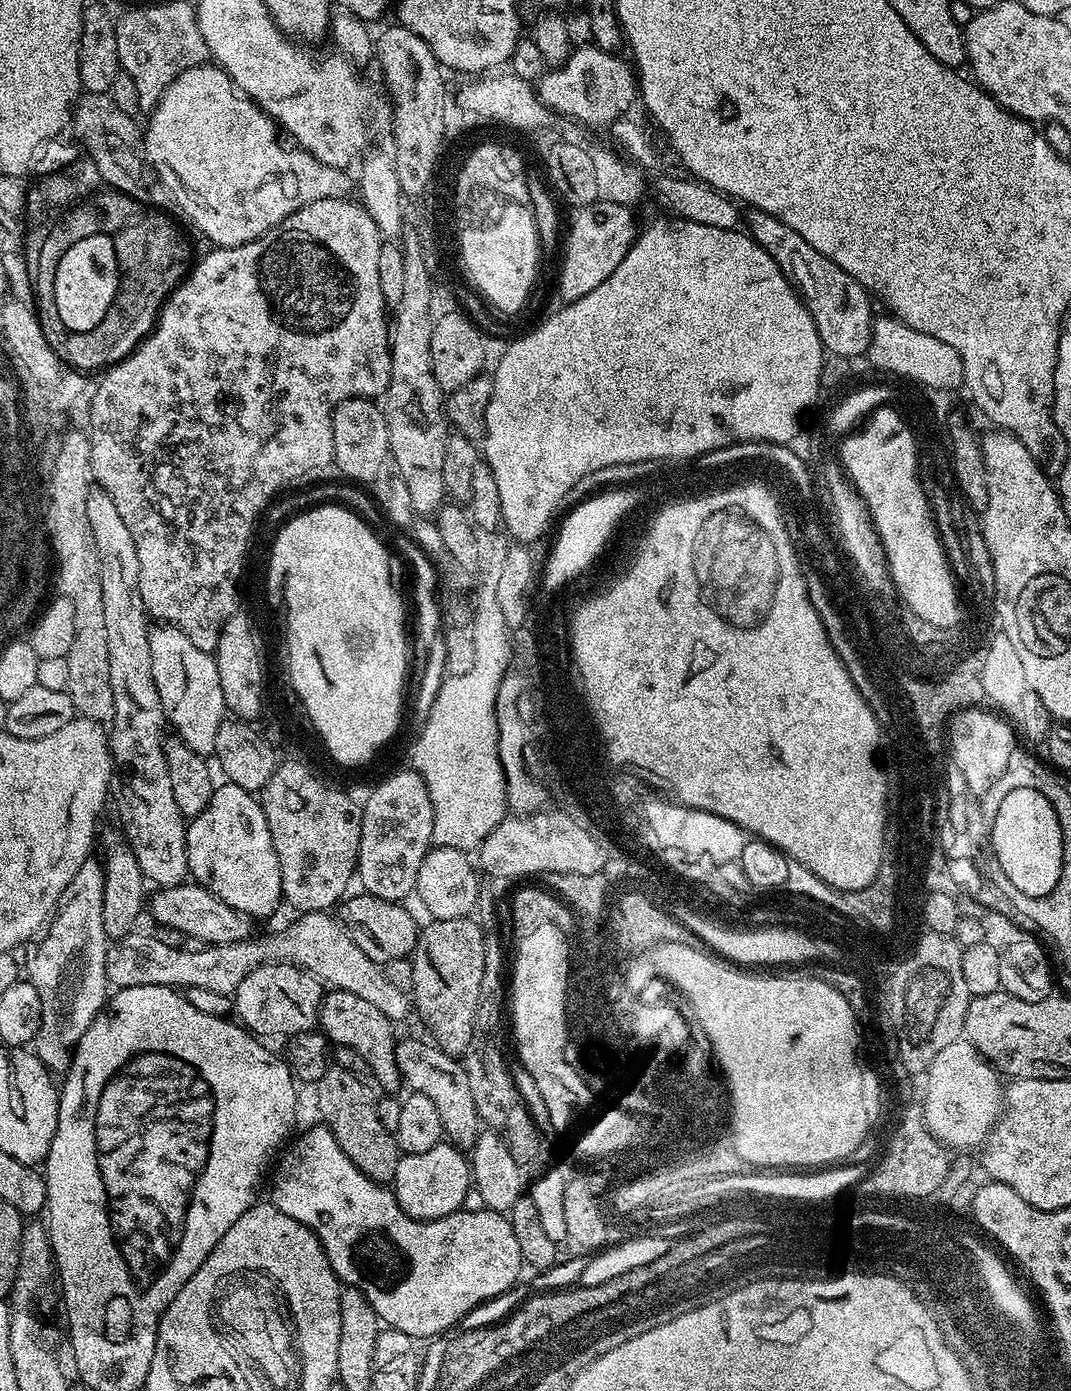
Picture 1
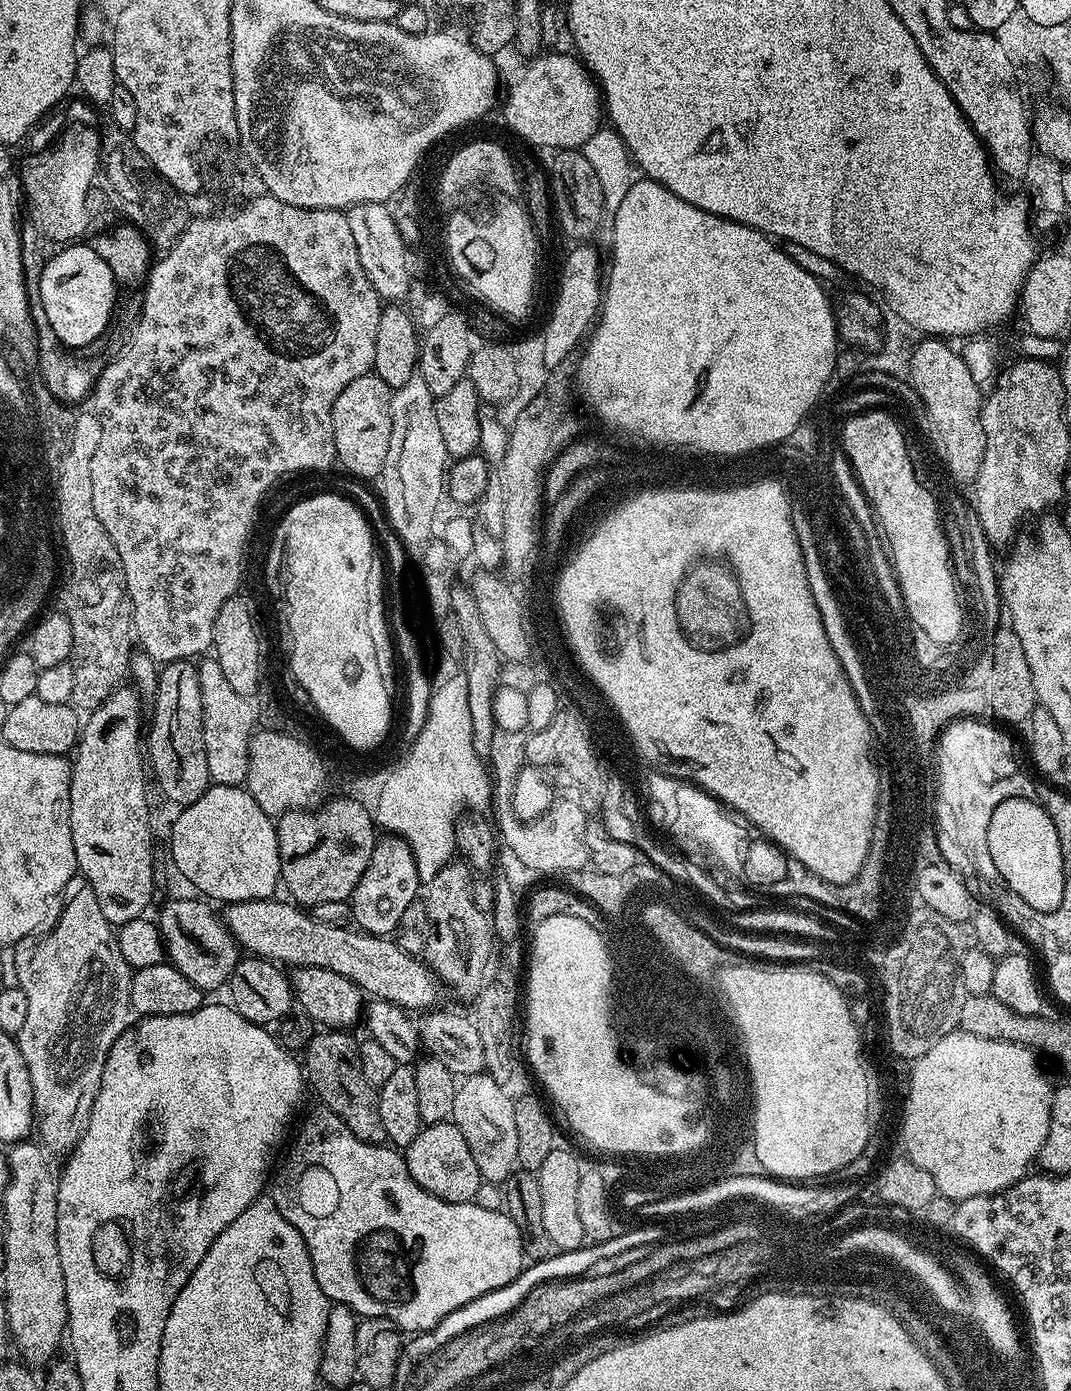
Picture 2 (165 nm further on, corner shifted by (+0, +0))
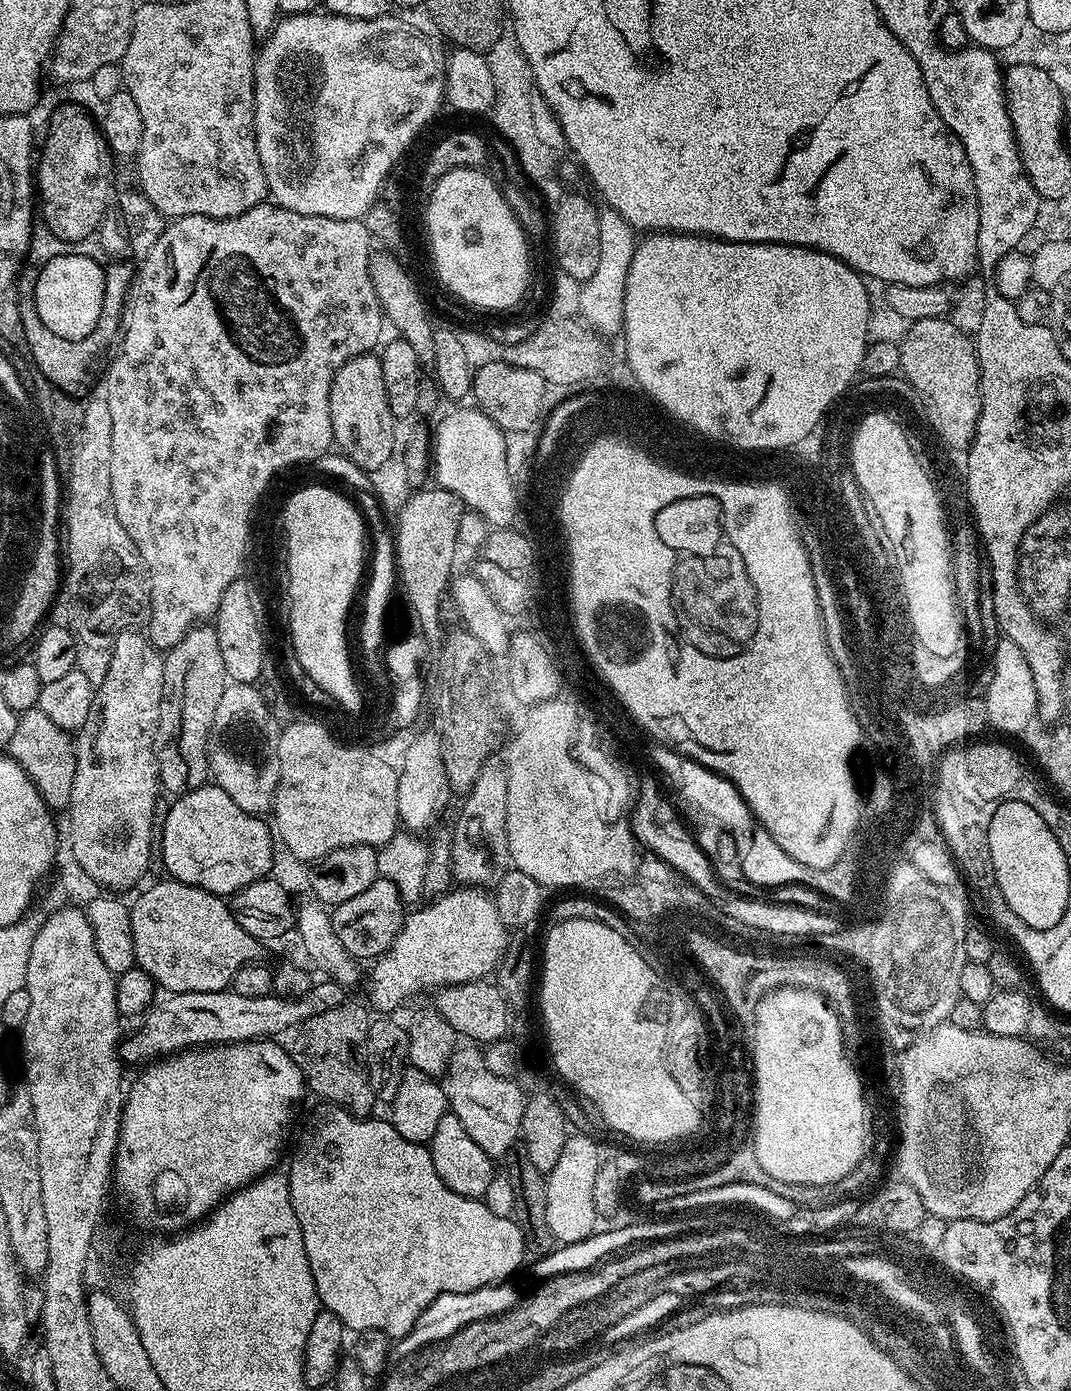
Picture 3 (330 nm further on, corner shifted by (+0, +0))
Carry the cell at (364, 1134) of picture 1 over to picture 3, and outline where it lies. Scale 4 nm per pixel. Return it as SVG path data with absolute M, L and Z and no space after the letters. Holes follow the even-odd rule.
M345 1002L336 1009L328 1010L324 1014L318 1014L308 1020L297 1024L296 1027L286 1029L278 1036L278 1043L292 1055L292 1061L304 1071L306 1084L321 1096L321 1101L337 1108L345 1108L352 1116L368 1118L373 1115L372 1107L378 1104L376 1091L372 1089L372 1083L368 1081L368 1073L363 1067L356 1065L355 1056L363 1049L370 1023L369 1009L363 1004Z

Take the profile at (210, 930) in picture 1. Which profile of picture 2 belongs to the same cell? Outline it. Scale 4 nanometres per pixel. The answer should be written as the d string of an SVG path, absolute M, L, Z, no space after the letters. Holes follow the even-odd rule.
M280 898L266 900L238 900L227 905L222 912L222 919L229 933L245 953L259 956L262 960L271 960L281 966L325 967L326 970L340 974L357 985L361 992L377 1000L385 1000L397 1004L399 1008L413 1010L432 1010L440 1000L441 981L435 972L428 967L423 959L406 954L400 949L395 939L382 936L372 936L369 932L362 932L355 927L339 928L326 926L326 922L318 922L303 907L295 903L283 904Z

